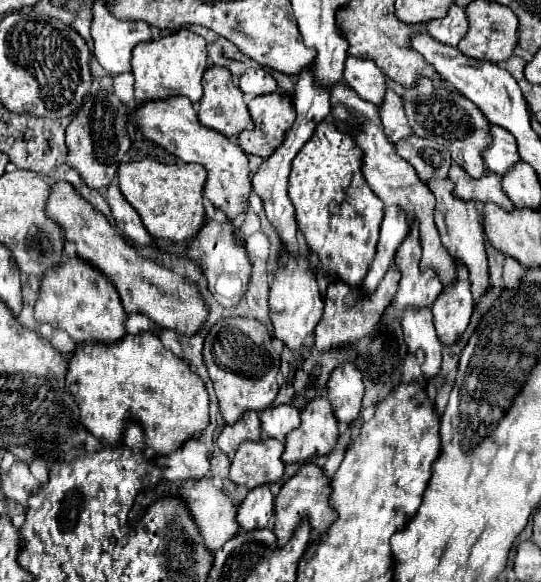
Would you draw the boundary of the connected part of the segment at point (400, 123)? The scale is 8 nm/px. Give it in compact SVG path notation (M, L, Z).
M390 87L386 89L386 99L382 99L380 119L384 125L384 133L388 135L388 139L392 137L392 143L398 143L400 139L412 135L412 129L410 129L406 115L404 115L402 99Z

